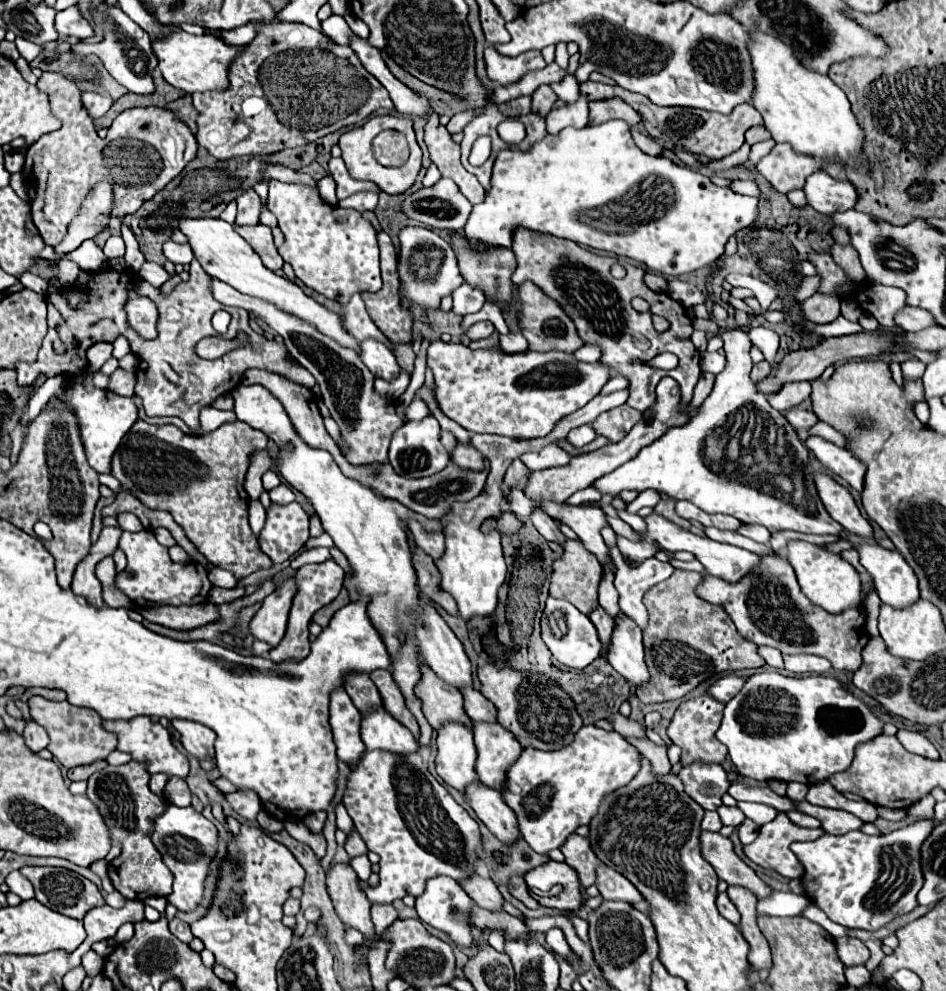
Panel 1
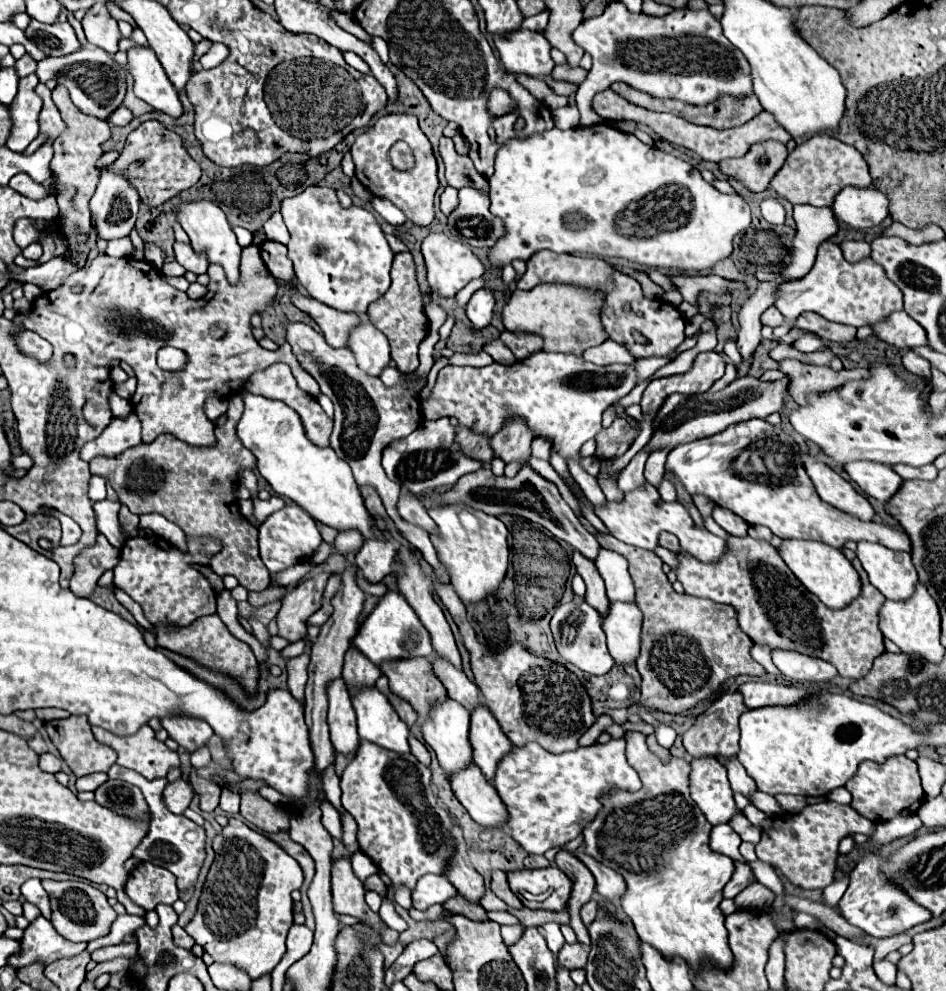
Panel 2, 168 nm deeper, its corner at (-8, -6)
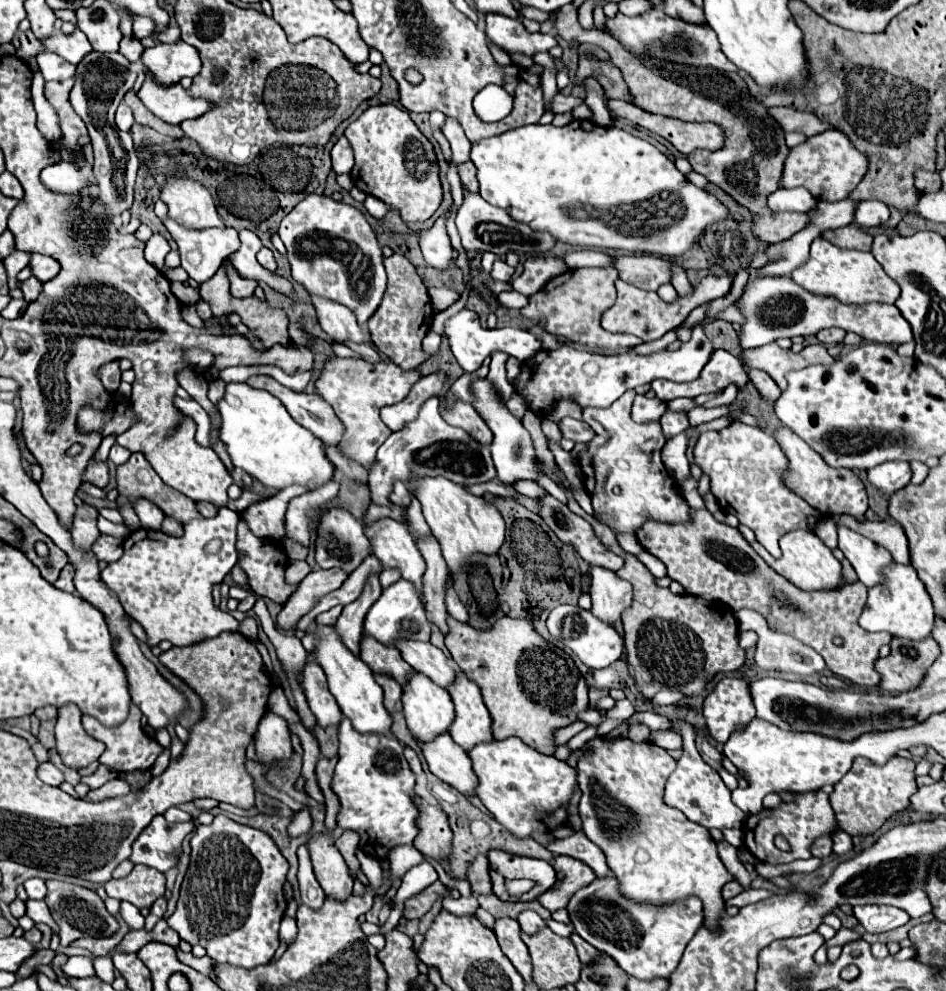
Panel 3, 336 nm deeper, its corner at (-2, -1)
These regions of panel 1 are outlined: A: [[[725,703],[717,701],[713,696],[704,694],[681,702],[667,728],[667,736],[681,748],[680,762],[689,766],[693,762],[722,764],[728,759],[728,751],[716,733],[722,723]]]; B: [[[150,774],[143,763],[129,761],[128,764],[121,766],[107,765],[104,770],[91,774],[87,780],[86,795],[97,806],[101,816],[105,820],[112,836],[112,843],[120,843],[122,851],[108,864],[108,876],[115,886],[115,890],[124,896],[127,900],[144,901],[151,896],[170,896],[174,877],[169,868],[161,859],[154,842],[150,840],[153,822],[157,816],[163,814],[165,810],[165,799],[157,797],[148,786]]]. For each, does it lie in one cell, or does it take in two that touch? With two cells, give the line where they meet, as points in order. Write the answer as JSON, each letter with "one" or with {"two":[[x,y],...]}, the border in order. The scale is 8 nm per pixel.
{"A":"one","B":"one"}

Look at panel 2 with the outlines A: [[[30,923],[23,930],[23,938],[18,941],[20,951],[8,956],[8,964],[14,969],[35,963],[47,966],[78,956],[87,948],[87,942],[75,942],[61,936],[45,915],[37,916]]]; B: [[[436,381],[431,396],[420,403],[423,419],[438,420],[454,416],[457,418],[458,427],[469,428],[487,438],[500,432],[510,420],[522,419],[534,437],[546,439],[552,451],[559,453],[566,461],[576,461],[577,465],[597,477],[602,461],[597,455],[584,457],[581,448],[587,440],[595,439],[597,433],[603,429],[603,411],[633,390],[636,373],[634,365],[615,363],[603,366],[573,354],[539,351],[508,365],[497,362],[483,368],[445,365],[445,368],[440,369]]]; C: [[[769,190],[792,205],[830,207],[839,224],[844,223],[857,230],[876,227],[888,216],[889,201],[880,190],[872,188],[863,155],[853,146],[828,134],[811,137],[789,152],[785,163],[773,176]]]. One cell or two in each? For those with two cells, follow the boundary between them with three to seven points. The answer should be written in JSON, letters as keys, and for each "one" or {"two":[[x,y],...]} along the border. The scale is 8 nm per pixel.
{"A":"one","B":"one","C":{"two":[[871,186],[850,184],[843,186],[832,197],[830,206]]}}

